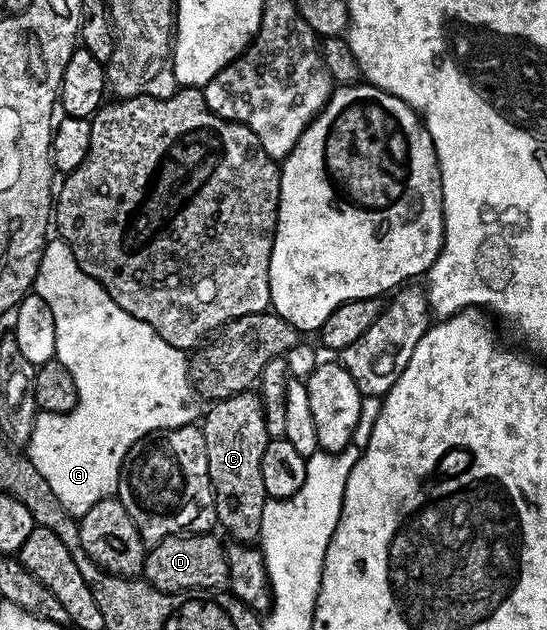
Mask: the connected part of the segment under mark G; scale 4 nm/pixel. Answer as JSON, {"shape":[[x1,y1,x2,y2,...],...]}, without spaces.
{"shape":[[51,239,43,246,33,291,41,295,41,299,49,303,49,311,53,311,53,327,57,331,54,360,60,361,69,375,73,375,73,383,77,383,77,403,71,413,36,412,25,453,31,458,33,467,45,475,53,495,61,499,61,507,78,519,89,511,89,507,101,503,101,499,118,494,119,472,133,443,161,429,176,429,198,422,201,408,191,401,193,382,189,376,188,354,165,343,149,323,135,319,129,311,121,311,105,287,81,271,66,241]]}

